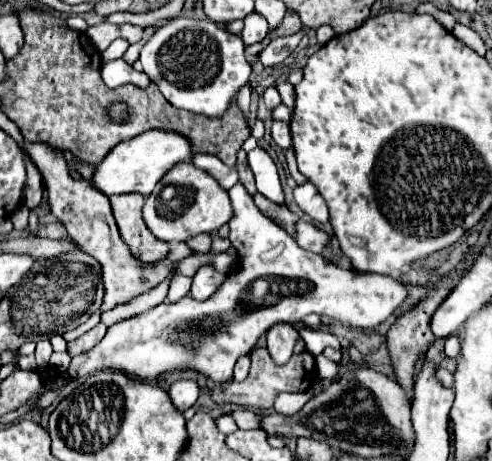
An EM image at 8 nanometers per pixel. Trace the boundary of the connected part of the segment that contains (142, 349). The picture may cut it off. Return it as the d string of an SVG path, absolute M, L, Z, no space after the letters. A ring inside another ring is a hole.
M235 183L229 189L229 197L235 213L229 223L235 225L233 243L237 253L239 257L267 257L267 273L259 271L257 275L257 271L251 273L249 265L243 265L233 273L231 283L221 285L207 301L183 297L177 303L161 303L141 315L111 325L101 343L97 343L91 351L71 359L69 375L73 379L91 377L93 373L105 369L121 371L141 381L153 381L171 371L197 371L199 375L211 379L213 385L223 385L233 379L233 367L237 359L247 355L259 337L271 329L271 325L297 325L305 315L317 313L355 329L375 329L405 303L407 287L397 279L377 273L359 273L351 267L343 269L319 253L301 249L285 229L281 229L255 207L251 195L243 189L241 183ZM237 237L259 237L259 243L255 245L255 239L241 241ZM261 275L267 275L271 291L279 295L279 301L269 307L241 309L239 303L243 293L249 289L251 281ZM299 281L311 283L311 289L299 291Z

